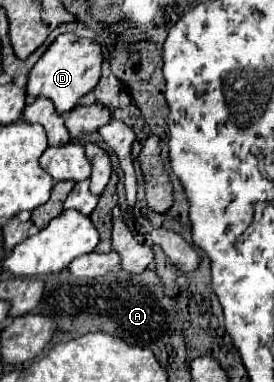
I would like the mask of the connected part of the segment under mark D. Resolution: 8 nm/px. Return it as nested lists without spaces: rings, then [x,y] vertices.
[[[60,34],[30,70],[28,96],[38,98],[38,94],[50,98],[60,114],[68,114],[78,106],[78,100],[88,94],[98,82],[102,72],[102,48],[90,38],[78,38],[76,34]]]

